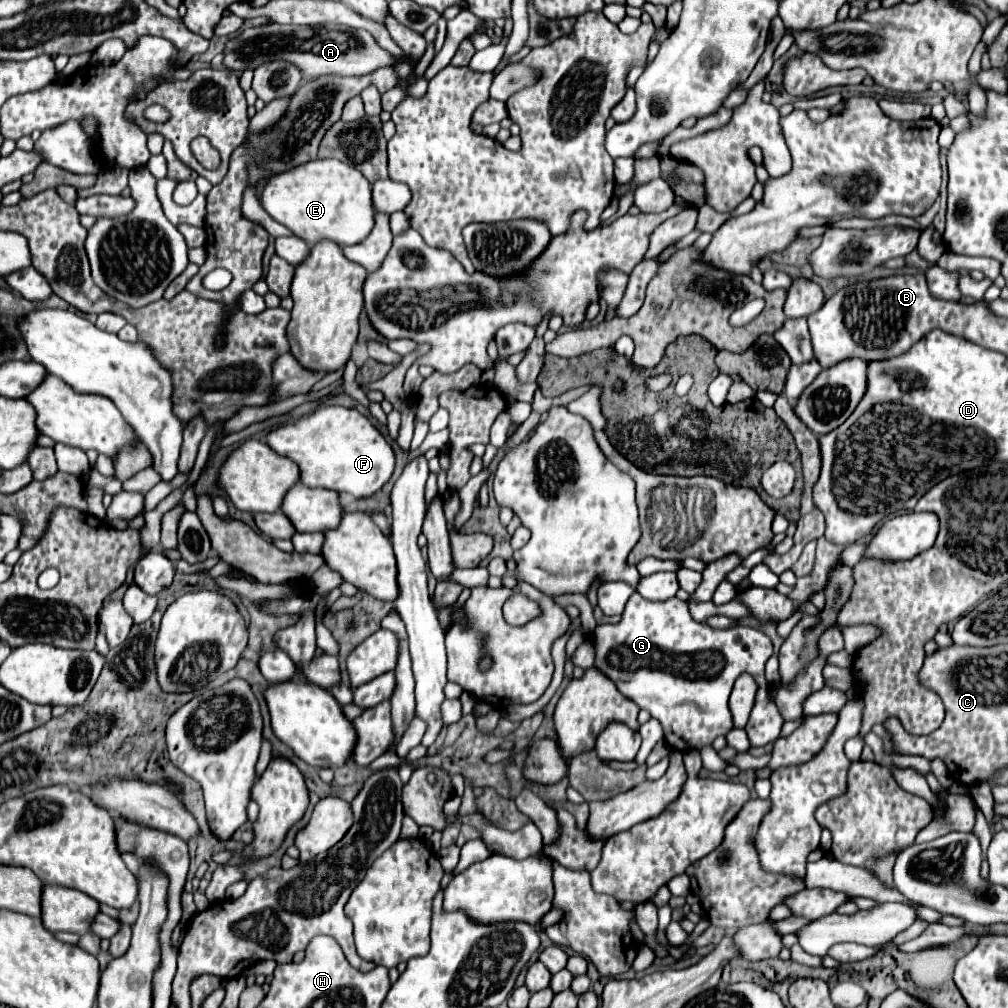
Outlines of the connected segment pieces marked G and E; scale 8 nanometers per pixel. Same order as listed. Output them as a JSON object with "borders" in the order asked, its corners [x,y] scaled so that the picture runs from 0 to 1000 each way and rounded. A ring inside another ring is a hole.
{"borders":[[[[629,587],[621,599],[617,617],[591,621],[587,627],[587,637],[591,645],[589,661],[599,671],[603,671],[621,692],[631,696],[633,702],[643,704],[647,712],[655,714],[661,736],[667,744],[679,746],[679,738],[690,744],[698,738],[706,738],[710,730],[722,728],[728,722],[726,710],[722,704],[722,692],[724,692],[728,675],[738,667],[746,669],[752,679],[750,687],[752,690],[749,691],[744,714],[738,722],[742,728],[742,734],[746,734],[746,740],[760,740],[774,732],[778,712],[772,706],[768,695],[766,696],[762,690],[764,679],[760,677],[760,671],[758,671],[758,659],[766,651],[766,635],[758,627],[742,623],[742,621],[708,625],[702,619],[688,617],[683,607],[683,599],[673,593],[665,593],[659,597],[645,597],[637,593],[633,587]]],[[[331,157],[304,161],[292,169],[272,173],[258,192],[258,202],[274,220],[282,222],[306,244],[321,236],[337,244],[355,242],[371,226],[369,183],[357,169]]]]}

